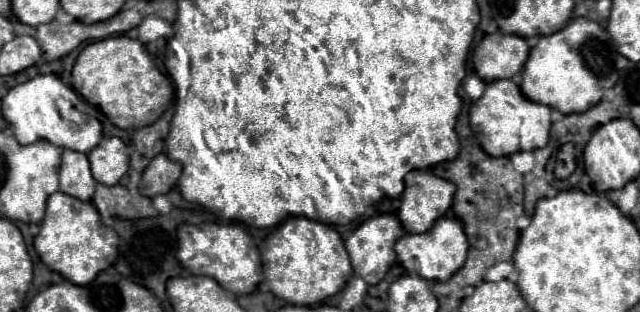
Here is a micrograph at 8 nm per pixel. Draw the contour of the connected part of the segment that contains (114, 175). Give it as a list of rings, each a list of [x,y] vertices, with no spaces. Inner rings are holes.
[[[104,138],[88,154],[92,176],[96,182],[114,186],[128,172],[128,148],[120,138]]]

